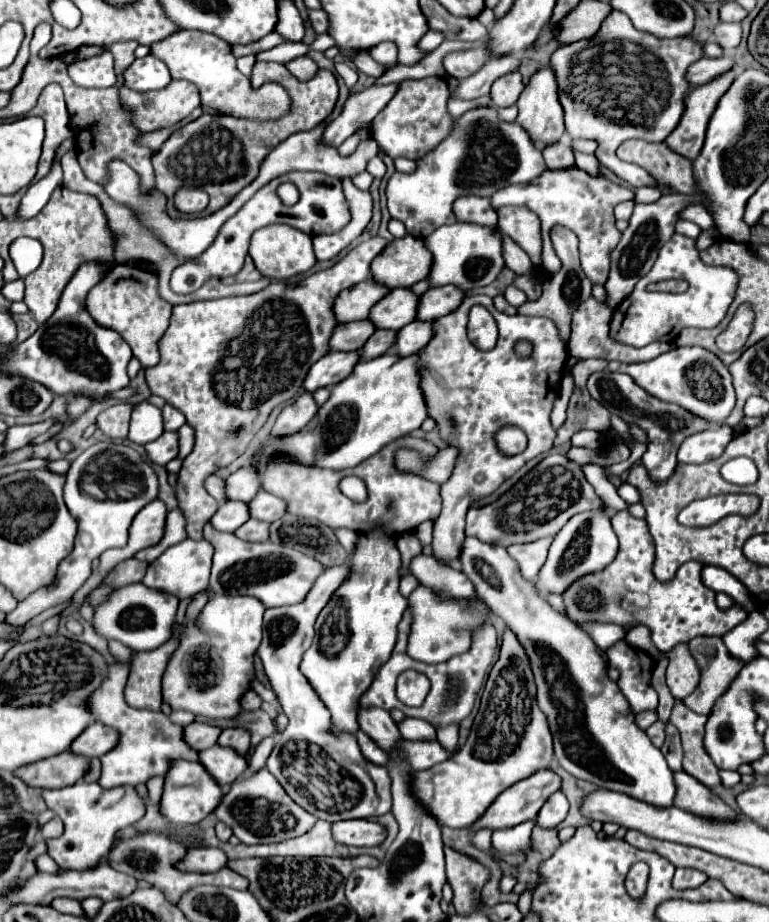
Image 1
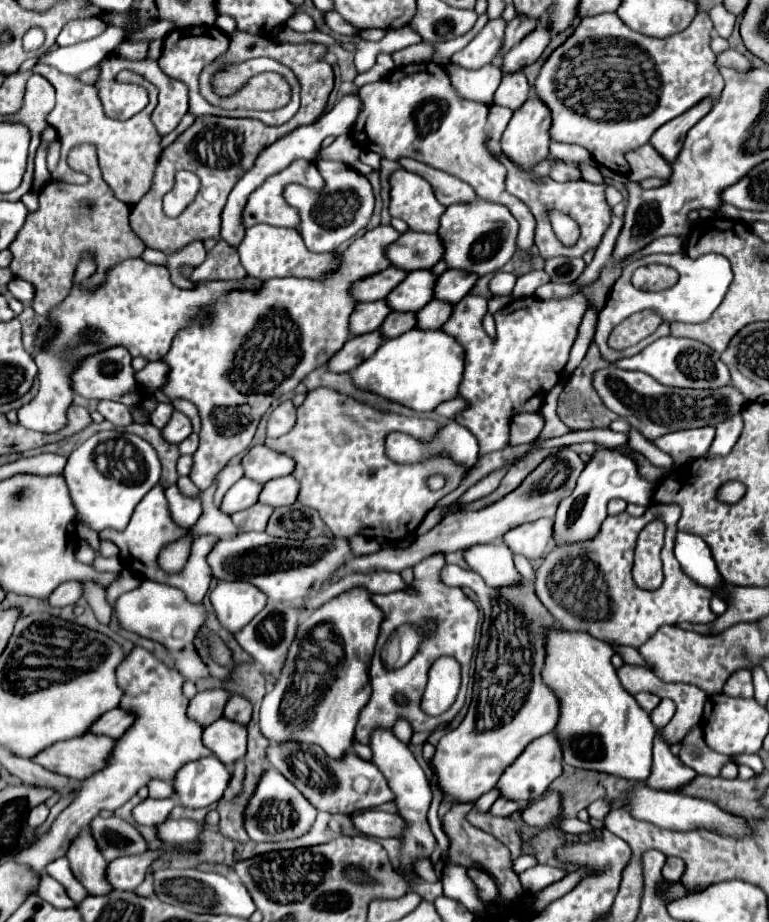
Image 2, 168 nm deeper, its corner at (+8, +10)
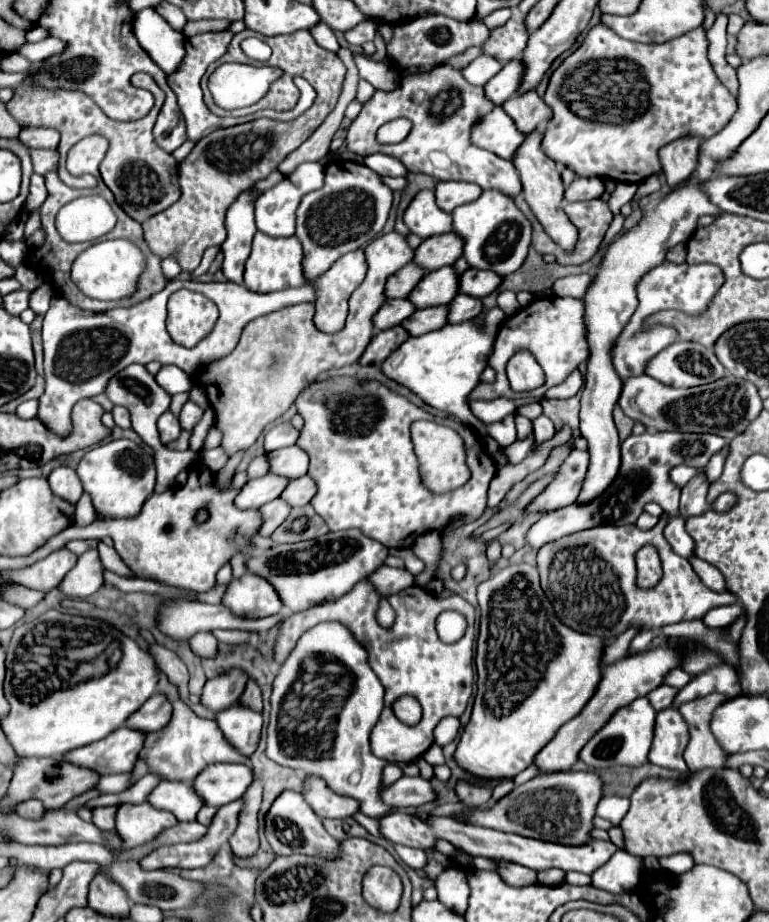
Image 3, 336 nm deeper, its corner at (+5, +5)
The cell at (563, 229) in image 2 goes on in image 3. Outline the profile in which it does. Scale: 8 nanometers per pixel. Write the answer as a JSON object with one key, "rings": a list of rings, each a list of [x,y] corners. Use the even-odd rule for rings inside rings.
{"rings":[[[533,131],[525,137],[525,143],[519,147],[517,157],[513,159],[513,165],[517,167],[519,175],[521,175],[521,183],[523,183],[523,195],[527,205],[531,207],[533,215],[537,217],[537,221],[541,223],[541,227],[545,229],[545,233],[561,247],[561,249],[569,249],[575,245],[577,241],[577,229],[575,225],[569,221],[567,213],[563,211],[563,181],[559,175],[559,167],[555,165],[555,161],[551,161],[549,157],[545,157],[543,149],[541,149],[541,131]]]}

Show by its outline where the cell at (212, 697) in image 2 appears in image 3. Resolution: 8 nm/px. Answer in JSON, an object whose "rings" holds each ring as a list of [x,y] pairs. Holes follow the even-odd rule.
{"rings":[[[229,669],[229,673],[223,673],[221,677],[209,679],[205,683],[201,703],[205,707],[209,707],[211,711],[219,713],[221,709],[239,701],[247,679],[249,677],[245,677],[245,671],[241,671],[241,669]]]}

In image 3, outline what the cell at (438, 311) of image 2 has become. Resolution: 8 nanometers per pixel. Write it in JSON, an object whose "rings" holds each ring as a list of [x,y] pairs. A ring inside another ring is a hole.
{"rings":[[[459,293],[451,305],[449,305],[449,323],[463,323],[469,319],[475,319],[477,315],[481,315],[485,311],[483,301],[477,297],[467,297],[463,293]]]}

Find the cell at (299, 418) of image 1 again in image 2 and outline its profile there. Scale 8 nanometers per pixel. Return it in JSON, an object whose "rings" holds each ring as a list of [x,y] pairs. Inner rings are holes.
{"rings":[[[284,400],[272,410],[268,418],[268,438],[278,438],[290,432],[294,422],[296,422],[296,406],[292,400]]]}

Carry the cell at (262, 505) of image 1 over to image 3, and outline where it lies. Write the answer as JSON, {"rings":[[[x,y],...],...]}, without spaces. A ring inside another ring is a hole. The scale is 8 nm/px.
{"rings":[[[303,475],[299,479],[293,479],[281,497],[289,501],[291,507],[301,507],[307,505],[315,497],[315,493],[317,493],[317,483],[309,475]]]}

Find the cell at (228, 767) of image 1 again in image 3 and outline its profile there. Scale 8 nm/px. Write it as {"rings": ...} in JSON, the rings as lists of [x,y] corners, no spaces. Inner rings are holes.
{"rings":[[[237,701],[229,709],[223,709],[223,713],[217,713],[217,725],[235,749],[243,755],[251,755],[261,739],[263,715]]]}

